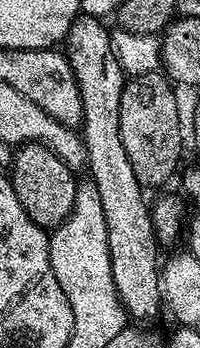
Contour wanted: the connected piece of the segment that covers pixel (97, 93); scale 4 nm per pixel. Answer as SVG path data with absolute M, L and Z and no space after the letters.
M79 17L69 29L65 40L65 54L71 63L73 73L77 77L77 85L81 89L81 105L83 106L83 126L81 134L83 144L87 146L87 164L90 182L95 184L101 196L101 210L105 213L105 233L109 233L109 261L113 265L113 283L117 285L119 300L127 310L128 316L136 324L147 325L150 319L159 315L159 307L164 306L163 288L161 286L160 244L155 238L155 226L151 221L149 199L146 199L145 188L137 181L137 173L133 173L133 165L129 165L129 157L125 153L125 145L121 145L121 93L125 82L125 72L119 63L118 55L112 43L112 32L103 28L98 18Z

